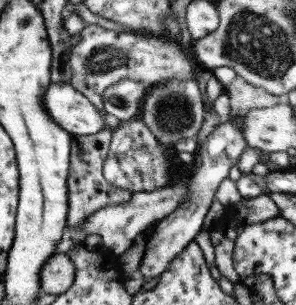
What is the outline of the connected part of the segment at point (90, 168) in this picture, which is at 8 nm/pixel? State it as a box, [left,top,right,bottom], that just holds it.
[66,127,132,227]

